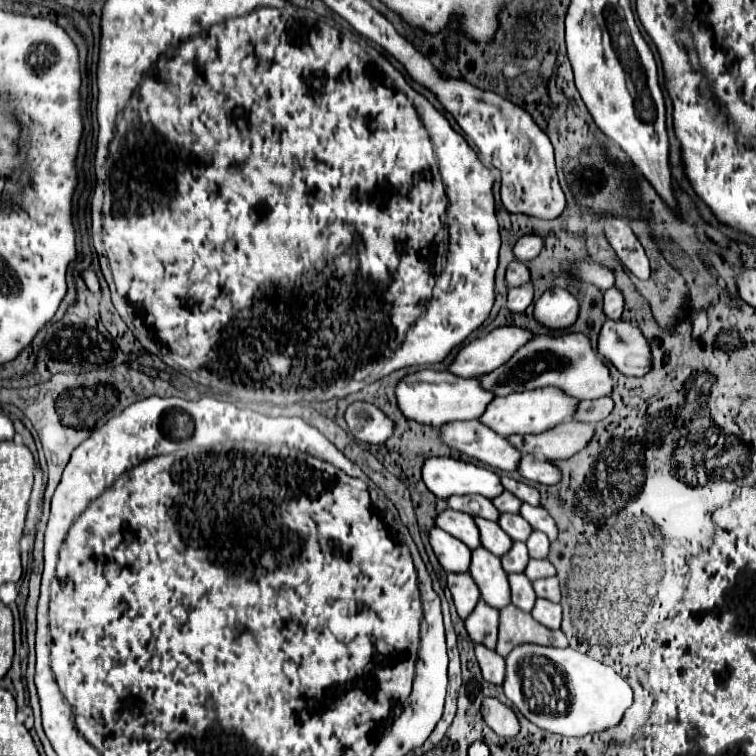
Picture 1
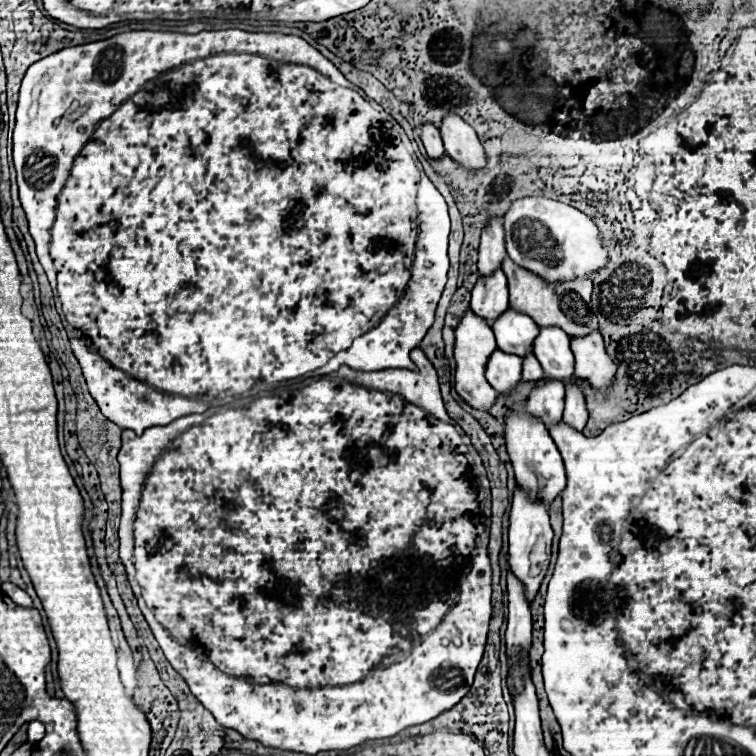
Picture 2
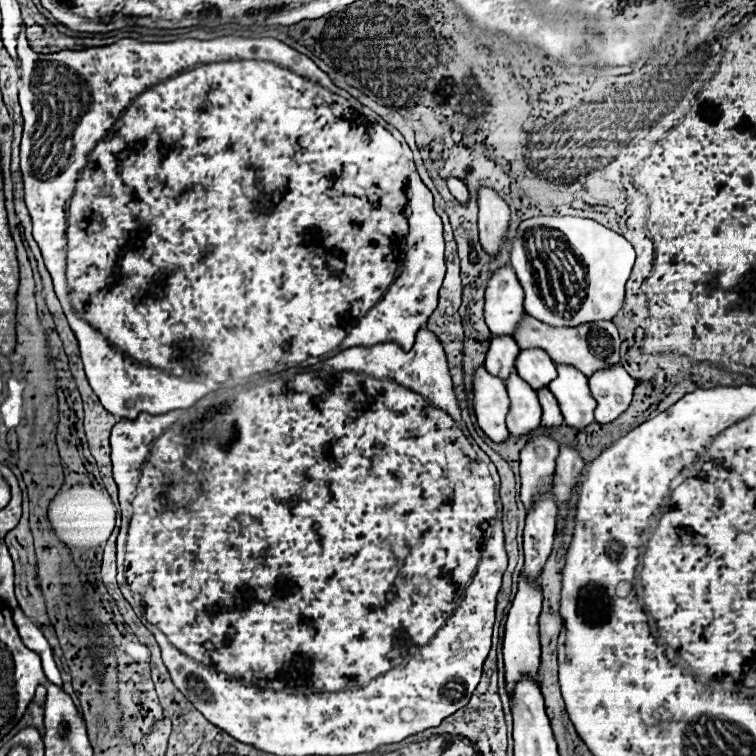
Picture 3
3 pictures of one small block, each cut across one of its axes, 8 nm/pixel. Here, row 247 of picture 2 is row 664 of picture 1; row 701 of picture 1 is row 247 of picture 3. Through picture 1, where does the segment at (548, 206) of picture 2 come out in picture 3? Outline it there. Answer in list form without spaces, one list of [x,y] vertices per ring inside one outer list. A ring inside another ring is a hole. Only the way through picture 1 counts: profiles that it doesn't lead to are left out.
[[[534,216],[534,218],[528,218],[528,220],[520,222],[516,236],[512,238],[512,244],[510,244],[510,262],[512,262],[512,268],[516,270],[516,276],[524,288],[524,308],[528,314],[534,314],[534,318],[538,318],[542,322],[550,322],[550,326],[578,326],[578,324],[594,322],[594,320],[612,320],[618,314],[618,310],[622,308],[624,286],[626,286],[628,276],[632,272],[634,258],[636,258],[634,248],[624,236],[608,230],[606,226],[602,226],[590,218],[578,218],[578,216]]]

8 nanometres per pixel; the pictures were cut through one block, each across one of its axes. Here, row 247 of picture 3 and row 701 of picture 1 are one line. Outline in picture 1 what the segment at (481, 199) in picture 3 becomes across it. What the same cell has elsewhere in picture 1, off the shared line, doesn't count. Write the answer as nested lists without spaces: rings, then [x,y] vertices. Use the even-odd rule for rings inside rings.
[[[484,698],[482,702],[482,716],[484,722],[498,734],[498,736],[506,736],[512,738],[518,734],[520,724],[516,714],[512,712],[512,708],[508,708],[506,704],[502,704],[496,698]]]

